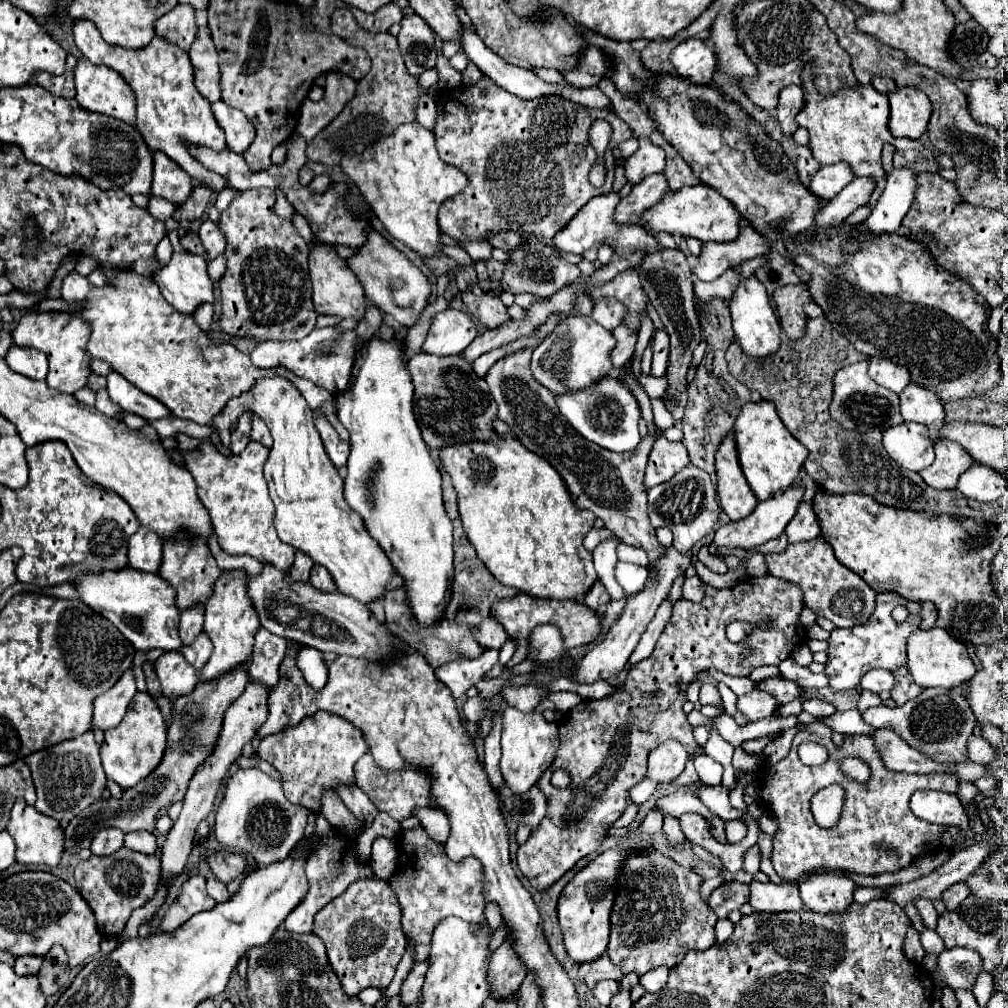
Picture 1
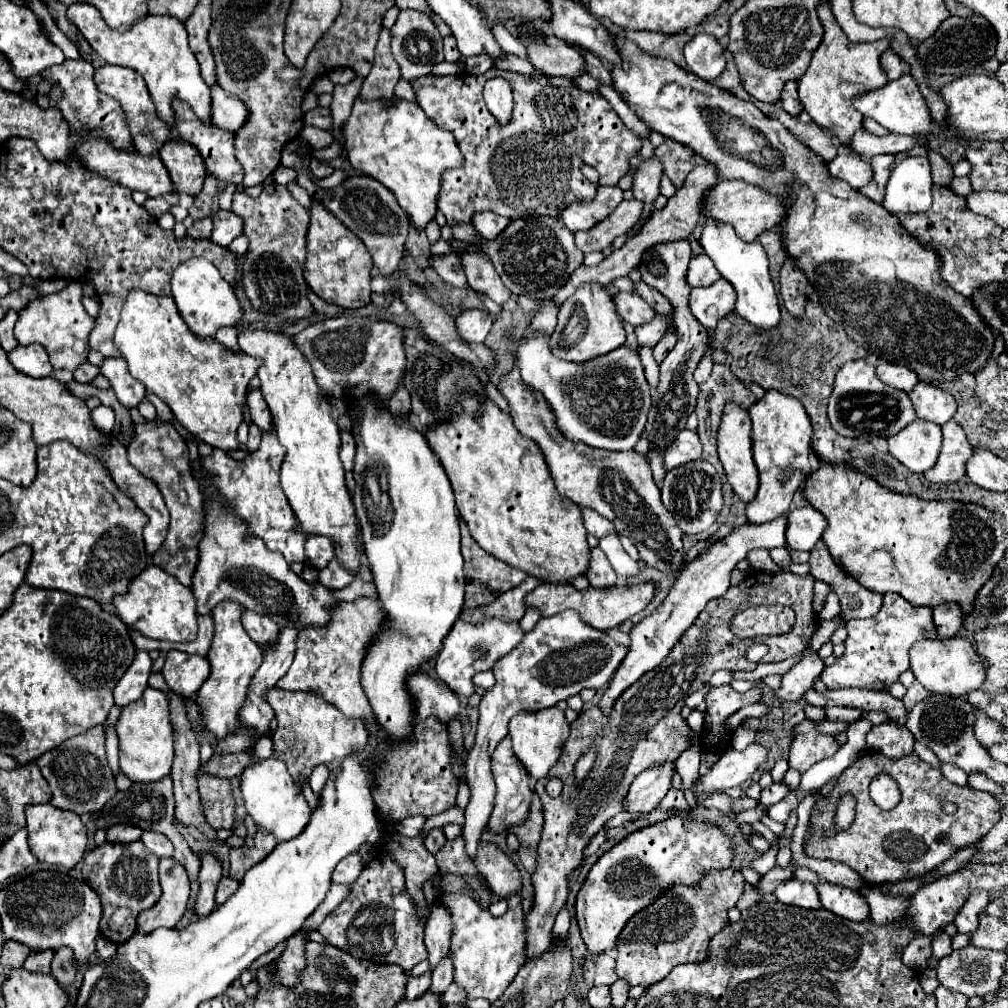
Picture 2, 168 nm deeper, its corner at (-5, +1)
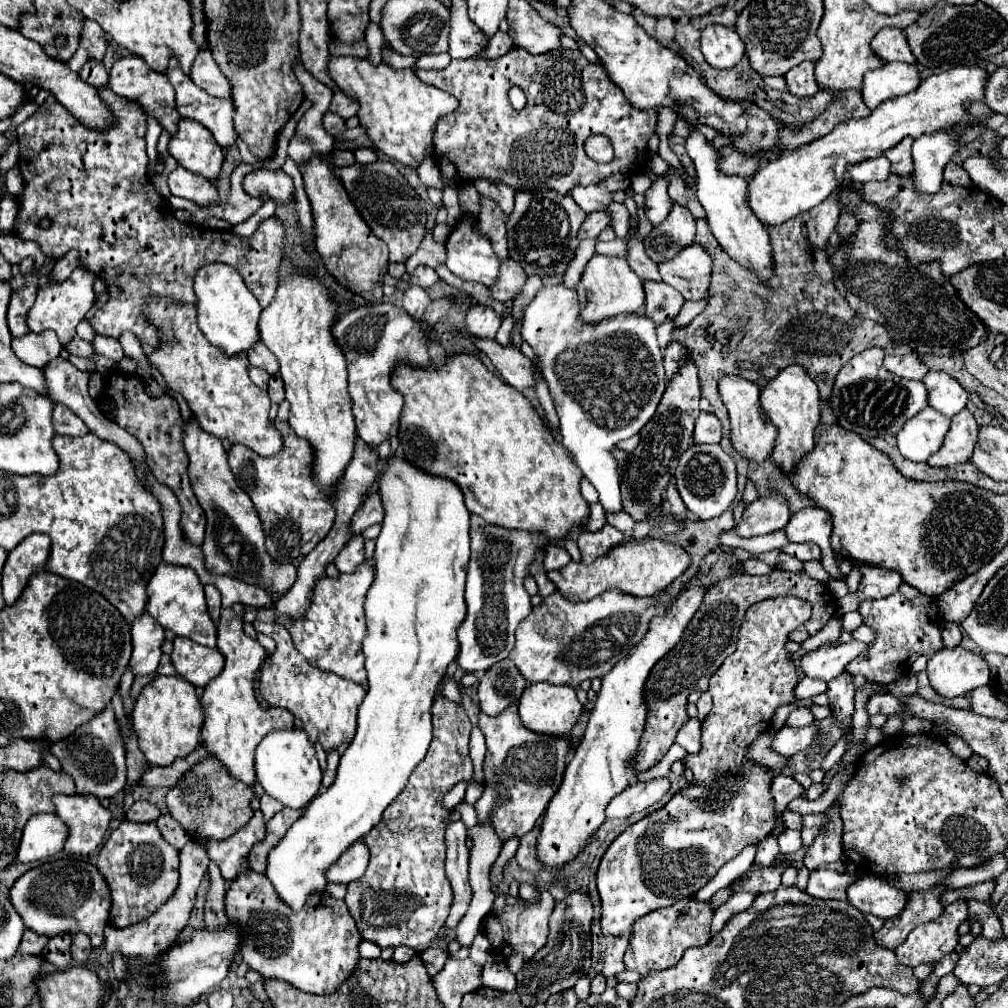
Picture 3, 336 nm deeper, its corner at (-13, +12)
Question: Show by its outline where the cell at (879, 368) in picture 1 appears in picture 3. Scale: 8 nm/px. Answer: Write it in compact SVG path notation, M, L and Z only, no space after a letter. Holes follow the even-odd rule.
M907 353L907 355L887 355L883 361L885 369L903 377L903 379L923 379L927 375L927 365L915 355L915 353Z

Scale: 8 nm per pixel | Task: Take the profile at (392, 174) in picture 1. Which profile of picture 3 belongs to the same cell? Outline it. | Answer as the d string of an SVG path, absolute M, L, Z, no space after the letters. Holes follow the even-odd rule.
M331 57L329 77L345 95L359 101L361 109L357 117L375 143L375 149L413 169L425 159L425 149L433 147L433 129L437 119L449 115L457 107L457 99L451 93L423 83L415 75L415 69L395 71L383 61L373 65L367 57Z

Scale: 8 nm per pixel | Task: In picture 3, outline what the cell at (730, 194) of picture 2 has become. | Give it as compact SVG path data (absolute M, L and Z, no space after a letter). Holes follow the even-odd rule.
M955 67L947 73L931 75L921 85L901 97L883 101L869 117L849 119L839 123L831 133L821 139L815 139L807 145L787 151L779 159L763 165L749 181L749 205L767 225L779 225L795 215L811 211L827 195L839 189L845 181L849 165L875 159L887 149L895 147L905 135L917 139L925 133L935 133L957 123L975 123L967 113L965 101L983 101L983 91L987 85L987 71L981 67Z

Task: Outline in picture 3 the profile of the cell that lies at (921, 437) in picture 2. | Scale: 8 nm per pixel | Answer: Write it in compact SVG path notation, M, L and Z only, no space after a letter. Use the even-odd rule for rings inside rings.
M925 407L897 433L897 449L911 461L927 461L931 453L941 447L947 431L949 419L935 409Z

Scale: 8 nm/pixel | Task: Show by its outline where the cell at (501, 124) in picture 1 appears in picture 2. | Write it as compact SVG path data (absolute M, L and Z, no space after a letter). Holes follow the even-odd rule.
M491 66L481 76L471 76L465 72L455 74L455 76L427 74L427 78L419 78L419 82L415 82L413 90L417 94L417 104L423 108L423 112L441 130L451 130L465 158L463 168L447 170L447 174L443 174L439 210L445 214L447 226L451 228L457 224L473 224L473 216L479 212L495 212L509 220L525 218L527 214L559 218L561 212L571 202L583 202L583 200L589 202L597 196L597 188L581 172L583 164L597 168L599 184L615 186L629 172L629 166L627 166L629 158L641 148L641 140L635 136L633 130L629 130L621 122L617 112L601 94L583 92L567 78L549 76L549 78L535 80L523 74L515 74L515 72L499 70ZM493 76L507 78L513 90L513 98L515 98L515 116L505 126L499 124L499 120L487 110L483 94L481 94L485 80Z

